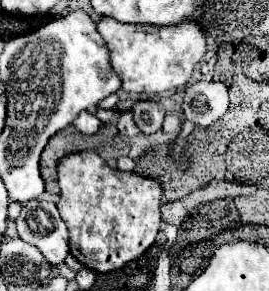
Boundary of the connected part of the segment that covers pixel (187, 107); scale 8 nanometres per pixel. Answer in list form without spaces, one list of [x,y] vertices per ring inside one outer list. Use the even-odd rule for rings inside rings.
[[[200,81],[186,89],[182,111],[198,127],[210,127],[230,107],[230,87],[224,81]]]

